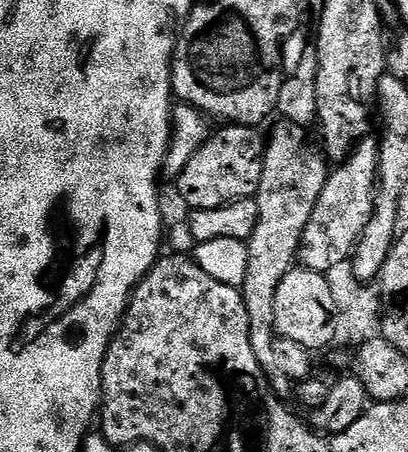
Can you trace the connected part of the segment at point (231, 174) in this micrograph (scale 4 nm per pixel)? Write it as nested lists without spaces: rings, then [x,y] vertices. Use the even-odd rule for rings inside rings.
[[[225,124],[222,127],[218,134],[217,131],[210,133],[209,138],[203,144],[203,148],[199,148],[199,152],[195,152],[195,156],[191,156],[187,168],[183,168],[183,172],[175,180],[175,186],[181,193],[182,200],[189,205],[188,209],[190,211],[210,210],[220,206],[230,206],[233,202],[244,202],[252,199],[261,183],[267,145],[266,139],[264,137],[260,138],[257,135],[258,131],[251,126]]]

